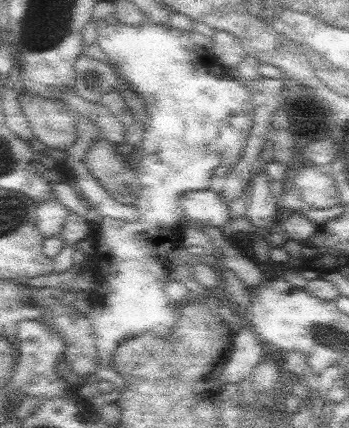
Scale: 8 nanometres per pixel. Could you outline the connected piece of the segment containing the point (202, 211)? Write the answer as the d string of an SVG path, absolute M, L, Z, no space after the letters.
M212 188L188 192L181 198L181 207L191 221L222 227L232 219L229 201Z

